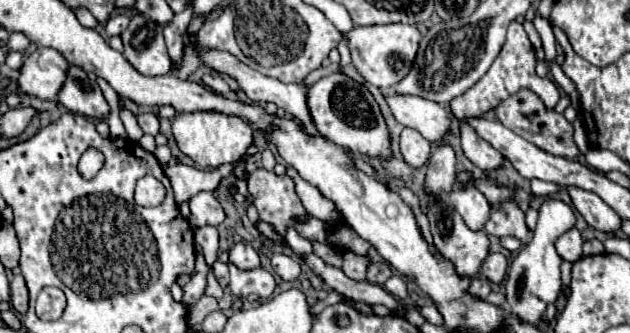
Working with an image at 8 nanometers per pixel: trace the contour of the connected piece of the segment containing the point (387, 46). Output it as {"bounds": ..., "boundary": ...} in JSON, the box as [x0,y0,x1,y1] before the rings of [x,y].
{"bounds":[347,23,421,89],"boundary":[[[403,23],[355,27],[353,31],[347,33],[347,37],[355,69],[365,77],[365,81],[369,81],[379,89],[389,89],[397,85],[409,73],[421,41],[421,33],[417,31],[417,27]]]}

